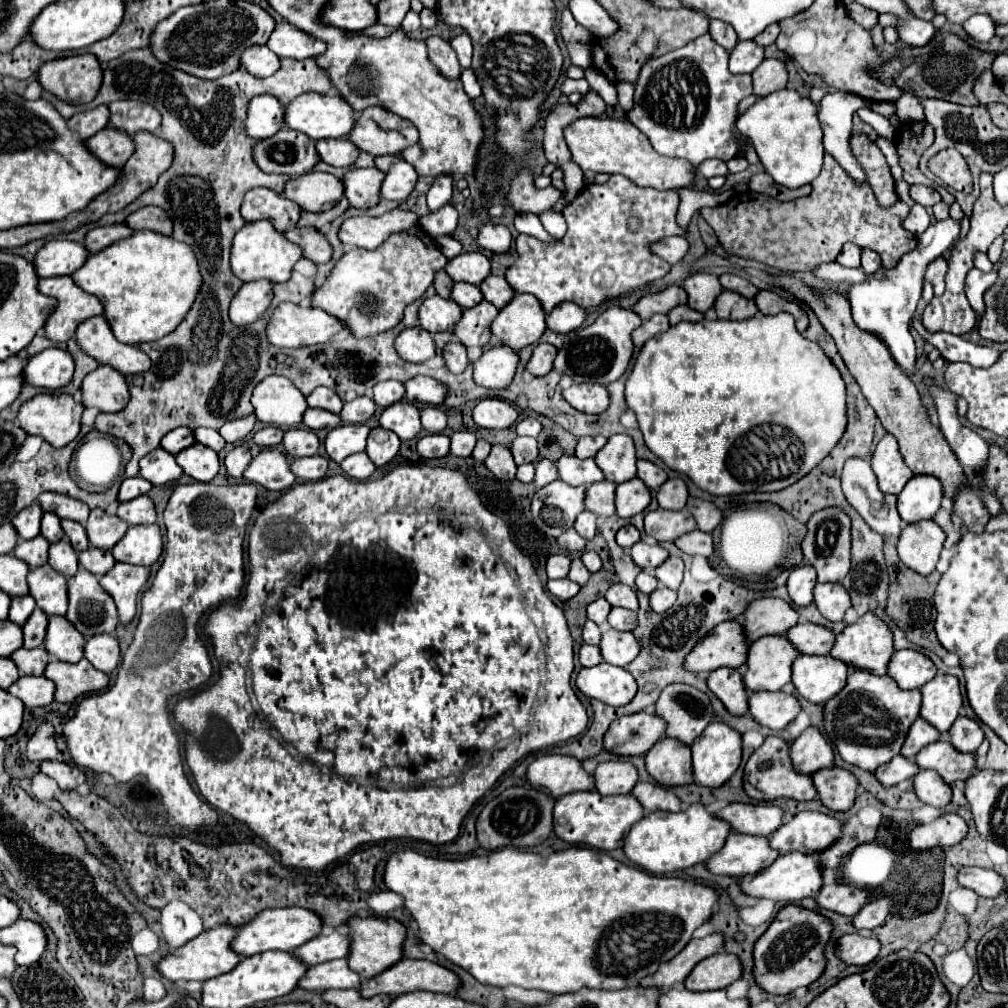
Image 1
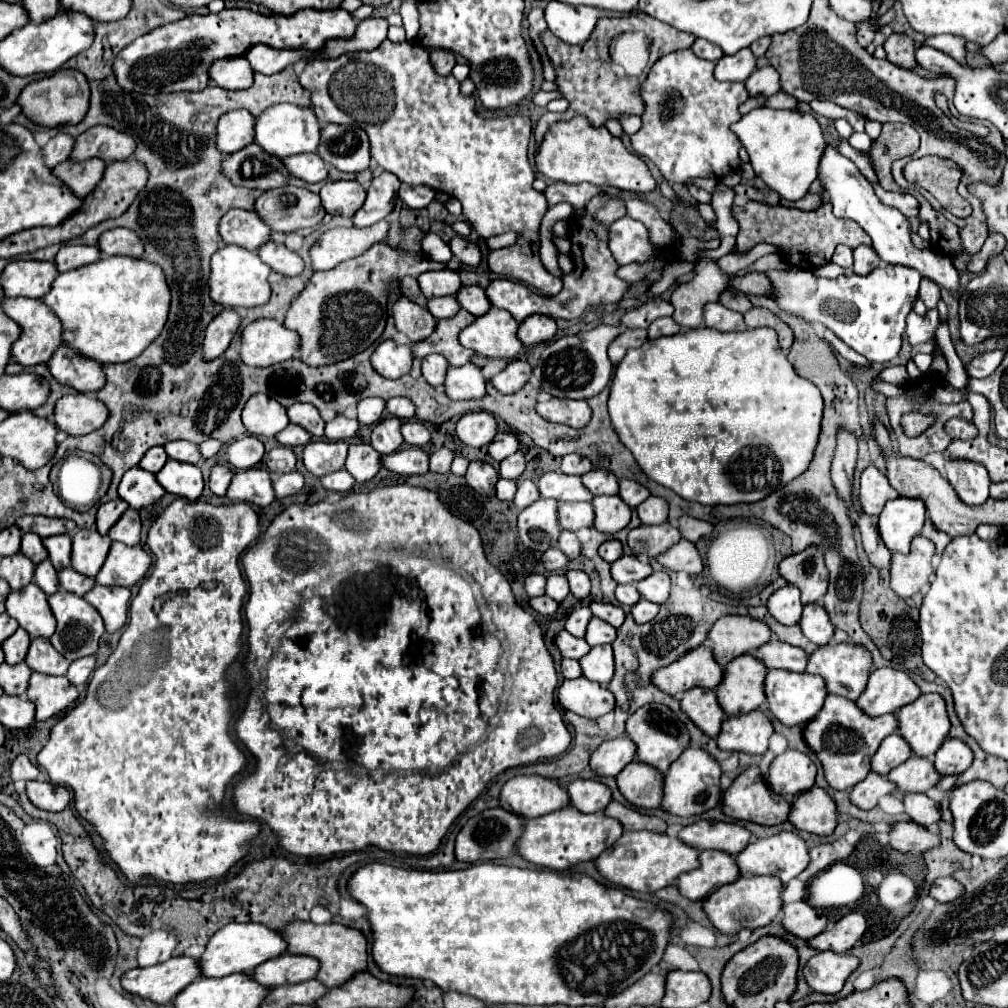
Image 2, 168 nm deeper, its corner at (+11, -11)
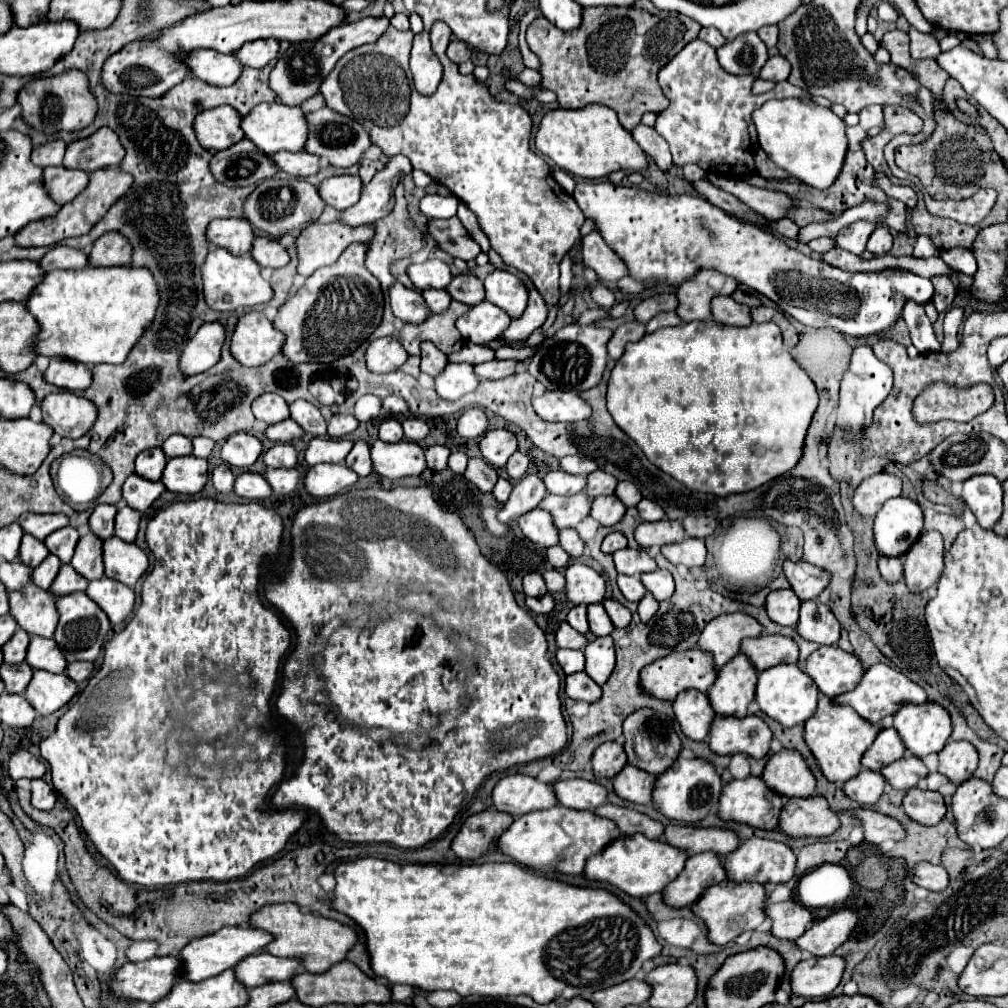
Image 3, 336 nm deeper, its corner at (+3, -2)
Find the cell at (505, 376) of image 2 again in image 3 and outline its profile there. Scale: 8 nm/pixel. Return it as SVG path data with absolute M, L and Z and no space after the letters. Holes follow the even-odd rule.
M487 361L475 365L475 375L479 379L505 379L515 373L517 361Z

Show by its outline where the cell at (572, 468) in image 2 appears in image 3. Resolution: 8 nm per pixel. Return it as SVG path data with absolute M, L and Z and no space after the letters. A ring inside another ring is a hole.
M569 455L569 457L563 457L559 461L561 469L565 473L571 473L571 475L589 475L593 471L597 471L597 463L591 461L591 459L585 459L585 457L579 457L579 455Z

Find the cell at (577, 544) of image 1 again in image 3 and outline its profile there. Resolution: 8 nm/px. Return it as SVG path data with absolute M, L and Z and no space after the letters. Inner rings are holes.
M555 545L555 547L549 547L549 549L547 549L547 561L549 561L555 569L565 569L565 567L567 567L567 561L569 561L569 555L563 551L561 545Z

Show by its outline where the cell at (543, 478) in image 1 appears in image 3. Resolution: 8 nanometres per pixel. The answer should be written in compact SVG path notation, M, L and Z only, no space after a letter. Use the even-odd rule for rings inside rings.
M537 475L521 477L513 485L513 491L511 491L507 503L499 511L499 521L507 523L507 521L519 519L523 513L535 509L545 495L547 495L547 489L545 489L543 481Z

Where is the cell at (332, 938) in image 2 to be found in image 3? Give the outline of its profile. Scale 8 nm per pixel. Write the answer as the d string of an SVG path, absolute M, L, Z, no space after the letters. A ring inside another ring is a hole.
M295 903L261 907L261 911L255 911L249 917L249 925L253 929L263 929L273 935L273 943L263 947L265 953L271 953L275 957L295 957L309 973L325 973L331 965L343 961L347 951L357 941L357 935L351 927L345 927L339 921L325 919L315 913L301 913Z

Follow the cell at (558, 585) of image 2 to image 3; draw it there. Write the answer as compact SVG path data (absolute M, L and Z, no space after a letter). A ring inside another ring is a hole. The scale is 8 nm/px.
M557 569L545 571L545 573L543 573L543 579L545 579L545 585L547 585L549 593L563 591L563 587L565 587L565 577L563 577L563 573L557 571Z

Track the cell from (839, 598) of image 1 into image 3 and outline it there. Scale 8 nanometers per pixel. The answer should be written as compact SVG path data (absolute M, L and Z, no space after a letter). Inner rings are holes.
M817 599L803 601L799 609L797 633L817 645L835 645L839 641L839 623L829 607Z

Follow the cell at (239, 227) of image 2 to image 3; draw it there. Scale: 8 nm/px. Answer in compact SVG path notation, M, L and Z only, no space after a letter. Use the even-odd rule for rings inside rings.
M215 219L207 227L207 239L211 245L225 247L233 255L245 255L253 245L253 225L247 219Z

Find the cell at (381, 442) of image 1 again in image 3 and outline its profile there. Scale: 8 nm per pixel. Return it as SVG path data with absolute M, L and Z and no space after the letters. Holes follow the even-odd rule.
M357 441L353 445L353 449L349 451L349 455L345 457L345 465L355 471L359 477L367 477L373 471L371 465L371 453L369 453L369 445L365 441Z

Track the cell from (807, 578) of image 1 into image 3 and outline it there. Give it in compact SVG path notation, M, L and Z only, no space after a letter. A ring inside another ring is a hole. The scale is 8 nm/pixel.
M781 589L781 591L769 593L765 609L767 609L767 615L773 623L793 627L797 623L799 605L801 605L801 601L793 593L793 589Z

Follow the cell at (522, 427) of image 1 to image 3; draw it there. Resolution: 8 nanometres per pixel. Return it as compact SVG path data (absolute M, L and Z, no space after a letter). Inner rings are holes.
M493 429L487 431L479 441L479 451L487 463L499 469L505 467L509 457L517 451L517 439L509 429Z

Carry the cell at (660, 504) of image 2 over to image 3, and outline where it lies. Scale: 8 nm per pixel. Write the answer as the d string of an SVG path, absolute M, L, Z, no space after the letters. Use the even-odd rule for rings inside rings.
M641 499L637 505L637 511L643 521L661 521L665 517L665 511L651 499Z

